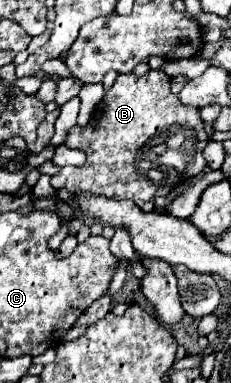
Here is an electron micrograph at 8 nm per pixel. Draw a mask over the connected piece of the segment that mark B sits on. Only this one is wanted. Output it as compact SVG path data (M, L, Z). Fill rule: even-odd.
M149 70L145 76L137 74L119 74L113 88L103 96L97 104L89 126L79 128L73 126L67 134L67 146L79 148L87 154L87 162L81 168L65 166L51 178L53 186L65 186L69 192L91 192L97 196L107 196L113 200L133 200L143 212L153 210L153 200L157 196L167 196L179 182L185 178L195 178L207 166L203 158L203 148L209 142L205 134L205 124L197 108L181 104L179 96L171 92L171 78L165 72Z

